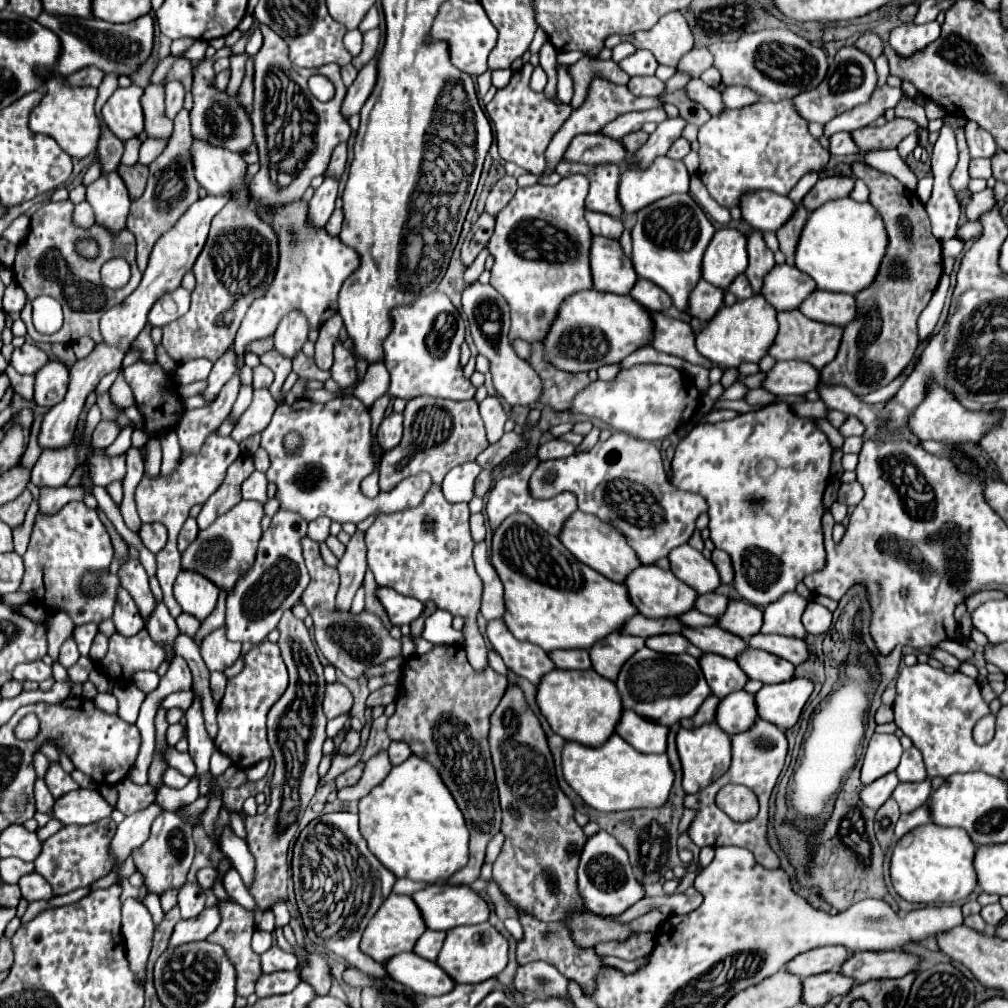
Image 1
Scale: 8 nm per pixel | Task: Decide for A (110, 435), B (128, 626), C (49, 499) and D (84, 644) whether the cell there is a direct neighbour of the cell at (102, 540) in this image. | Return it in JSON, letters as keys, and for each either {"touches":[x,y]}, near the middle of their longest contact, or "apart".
{"A":"apart","B":{"touches":[115,602]},"C":{"touches":[60,508]},"D":{"touches":[87,622]}}

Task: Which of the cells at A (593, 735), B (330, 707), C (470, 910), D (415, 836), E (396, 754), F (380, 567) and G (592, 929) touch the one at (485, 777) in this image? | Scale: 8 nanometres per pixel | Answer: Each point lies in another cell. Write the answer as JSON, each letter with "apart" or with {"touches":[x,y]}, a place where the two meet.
{"A":"apart","B":"apart","C":{"touches":[457,885]},"D":{"touches":[457,808]},"E":{"touches":[404,742]},"F":{"touches":[469,661]},"G":{"touches":[492,760]}}

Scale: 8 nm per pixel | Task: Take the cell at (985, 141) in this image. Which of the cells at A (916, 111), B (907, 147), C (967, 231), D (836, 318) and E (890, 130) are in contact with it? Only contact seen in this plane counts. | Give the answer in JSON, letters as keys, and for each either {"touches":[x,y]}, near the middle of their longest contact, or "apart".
{"A":"apart","B":"apart","C":"apart","D":"apart","E":"apart"}

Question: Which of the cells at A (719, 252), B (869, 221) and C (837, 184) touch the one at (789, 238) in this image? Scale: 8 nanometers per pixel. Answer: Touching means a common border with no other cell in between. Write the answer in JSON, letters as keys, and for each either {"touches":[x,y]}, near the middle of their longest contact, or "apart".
{"A":"apart","B":{"touches":[799,237]},"C":{"touches":[805,207]}}

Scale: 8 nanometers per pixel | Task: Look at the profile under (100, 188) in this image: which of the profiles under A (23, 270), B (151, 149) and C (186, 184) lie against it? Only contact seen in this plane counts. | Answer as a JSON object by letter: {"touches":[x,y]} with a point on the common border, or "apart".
{"A":{"touches":[108,229]},"B":"apart","C":{"touches":[127,215]}}

